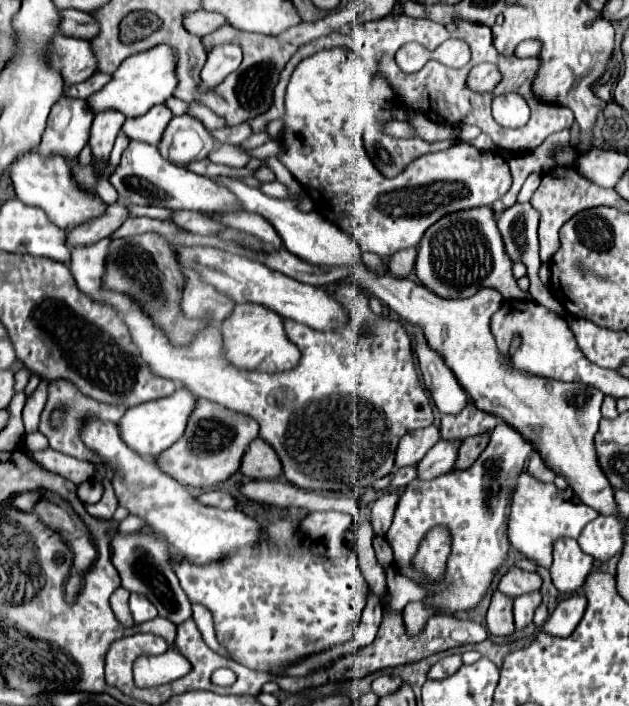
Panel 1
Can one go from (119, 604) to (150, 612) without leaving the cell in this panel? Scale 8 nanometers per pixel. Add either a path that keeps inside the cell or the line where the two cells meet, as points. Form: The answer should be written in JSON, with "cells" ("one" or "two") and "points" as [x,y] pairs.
{"cells":"two","points":[[130,593],[128,603],[131,614],[134,618],[134,625]]}

